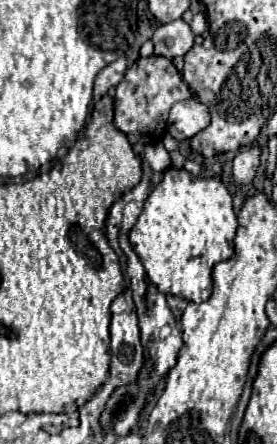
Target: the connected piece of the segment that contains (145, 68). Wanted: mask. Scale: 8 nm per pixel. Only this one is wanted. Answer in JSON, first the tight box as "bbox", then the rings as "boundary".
{"bbox":[114,57,190,143],"boundary":[[[140,57],[116,87],[114,97],[114,125],[126,133],[130,143],[160,143],[166,135],[168,111],[176,101],[190,97],[190,89],[182,75],[166,57]]]}

